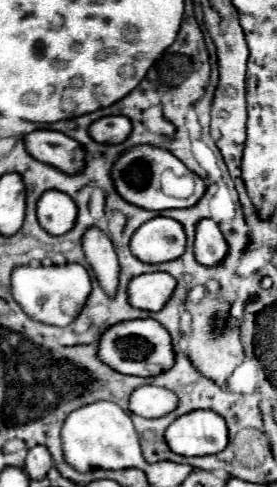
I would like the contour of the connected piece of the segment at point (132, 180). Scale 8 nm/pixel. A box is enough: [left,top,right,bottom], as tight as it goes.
[110,144,204,210]

